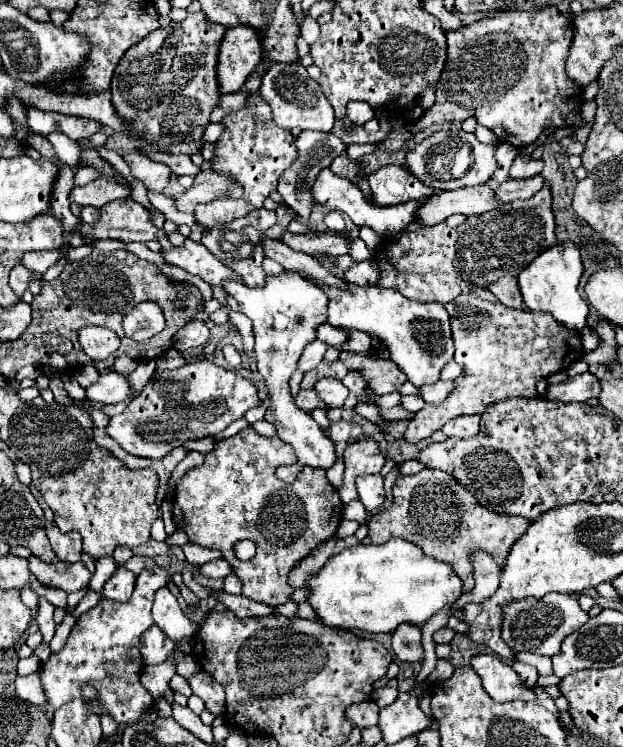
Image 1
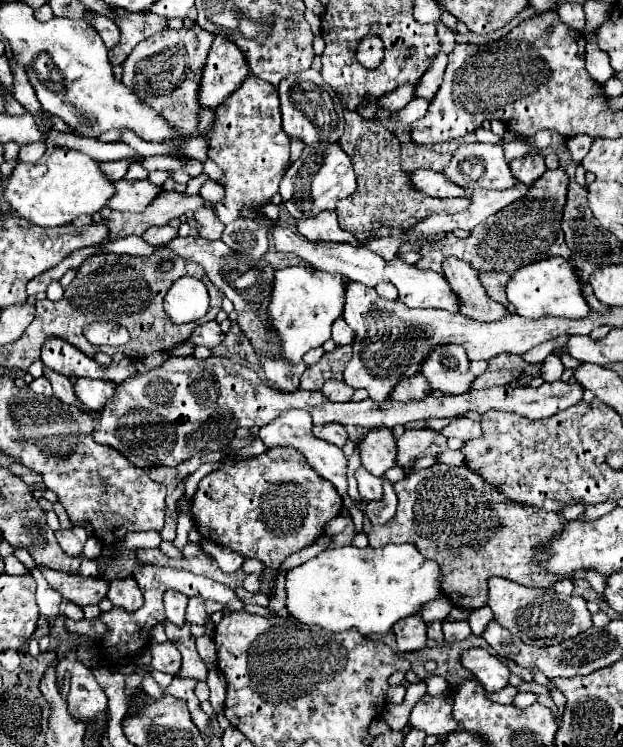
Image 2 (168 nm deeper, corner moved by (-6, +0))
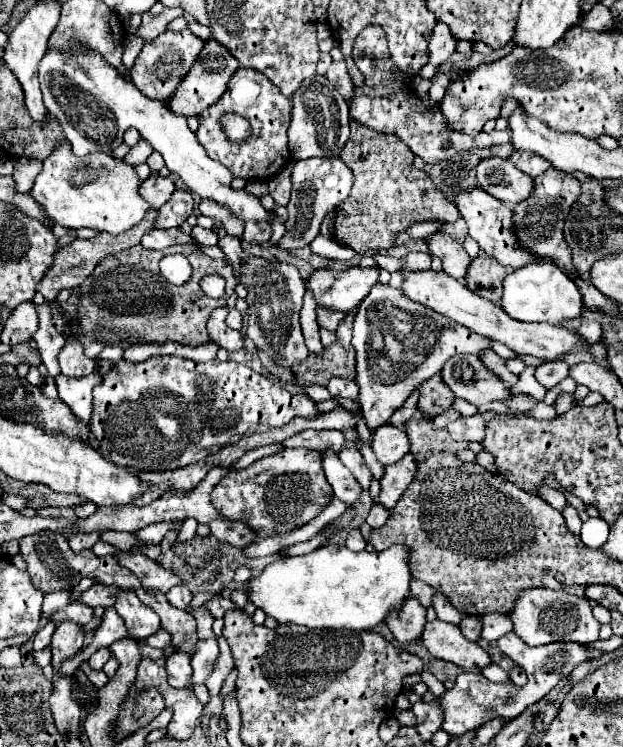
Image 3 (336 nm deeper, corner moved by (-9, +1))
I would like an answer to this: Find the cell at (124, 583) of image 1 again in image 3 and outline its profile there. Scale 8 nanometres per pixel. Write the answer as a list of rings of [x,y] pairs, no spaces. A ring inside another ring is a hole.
[[[119,589],[115,609],[117,609],[119,617],[125,621],[127,631],[137,639],[145,639],[161,629],[159,615],[151,607],[143,605],[143,601],[135,595],[133,589],[131,591]]]

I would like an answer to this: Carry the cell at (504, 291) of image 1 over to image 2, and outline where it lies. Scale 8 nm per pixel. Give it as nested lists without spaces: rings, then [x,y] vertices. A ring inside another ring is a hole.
[[[478,272],[478,278],[480,278],[480,284],[484,286],[486,294],[494,300],[494,302],[500,302],[500,304],[508,304],[506,300],[506,294],[504,294],[504,288],[506,288],[506,282],[510,278],[510,274],[504,274],[504,272]]]

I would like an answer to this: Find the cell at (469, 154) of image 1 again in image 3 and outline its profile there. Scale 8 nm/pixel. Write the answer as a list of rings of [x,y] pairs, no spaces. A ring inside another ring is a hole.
[[[501,157],[483,159],[475,167],[475,179],[483,191],[509,205],[529,197],[533,189],[533,179],[521,173],[509,159]]]

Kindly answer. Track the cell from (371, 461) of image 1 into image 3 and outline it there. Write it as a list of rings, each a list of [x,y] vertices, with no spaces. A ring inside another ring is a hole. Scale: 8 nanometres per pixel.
[[[391,423],[381,425],[373,433],[371,449],[381,465],[393,465],[397,463],[407,451],[409,451],[409,439],[403,431],[395,429]]]

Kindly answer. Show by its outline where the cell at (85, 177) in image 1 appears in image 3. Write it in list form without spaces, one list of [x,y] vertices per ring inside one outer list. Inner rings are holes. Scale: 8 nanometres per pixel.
[[[141,139],[137,145],[133,145],[133,147],[129,149],[129,153],[125,155],[123,161],[127,161],[127,165],[131,165],[131,167],[137,167],[137,165],[145,163],[145,159],[147,159],[151,153],[153,153],[151,145]]]

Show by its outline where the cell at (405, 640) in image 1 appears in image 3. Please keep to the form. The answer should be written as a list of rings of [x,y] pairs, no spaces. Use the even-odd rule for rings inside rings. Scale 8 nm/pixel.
[[[407,599],[403,609],[399,613],[391,613],[387,617],[387,627],[395,635],[395,639],[403,645],[409,645],[419,639],[419,633],[423,633],[425,621],[425,607],[417,599]]]

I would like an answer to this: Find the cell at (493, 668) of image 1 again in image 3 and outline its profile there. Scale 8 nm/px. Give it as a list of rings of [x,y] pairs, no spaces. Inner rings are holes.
[[[431,621],[425,625],[421,641],[433,657],[455,663],[467,671],[481,671],[493,663],[491,655],[477,643],[465,639],[457,625],[445,621]]]

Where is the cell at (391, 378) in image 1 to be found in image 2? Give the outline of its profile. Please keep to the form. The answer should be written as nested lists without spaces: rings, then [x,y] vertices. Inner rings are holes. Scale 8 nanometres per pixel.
[[[416,374],[412,378],[406,378],[404,382],[400,382],[400,386],[396,386],[396,390],[392,392],[392,400],[400,400],[400,402],[408,402],[408,400],[422,400],[432,392],[428,380],[422,374]]]

